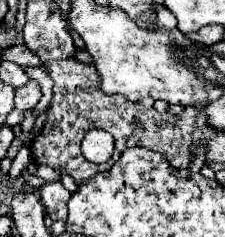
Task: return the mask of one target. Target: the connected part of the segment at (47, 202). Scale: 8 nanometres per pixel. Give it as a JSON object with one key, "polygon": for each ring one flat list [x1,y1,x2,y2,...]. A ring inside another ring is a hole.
{"polygon":[[54,180,50,184,44,184,40,188,40,196,42,196,42,202,46,206,46,214,52,218,52,220,66,220,68,218,68,198,72,196,60,180]]}

